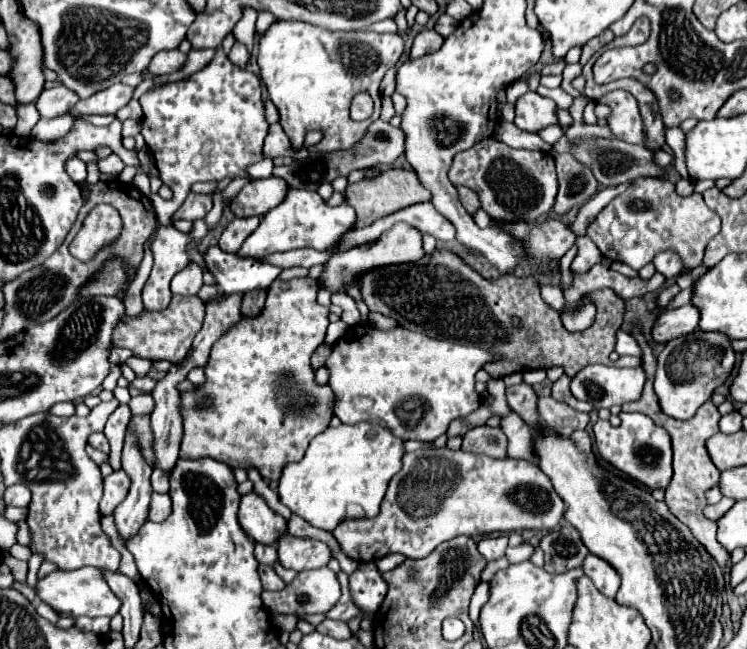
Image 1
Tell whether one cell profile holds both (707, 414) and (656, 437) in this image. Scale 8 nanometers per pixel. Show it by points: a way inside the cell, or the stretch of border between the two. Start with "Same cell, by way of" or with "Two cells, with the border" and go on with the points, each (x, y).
Two cells, with the border (622, 411), (644, 414), (657, 426), (664, 428), (669, 433), (673, 451), (672, 467), (674, 472), (671, 483), (665, 490)

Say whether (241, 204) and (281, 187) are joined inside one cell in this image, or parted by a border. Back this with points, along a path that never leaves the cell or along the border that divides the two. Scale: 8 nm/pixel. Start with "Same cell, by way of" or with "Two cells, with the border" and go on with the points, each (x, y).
Same cell, by way of (261, 196)

